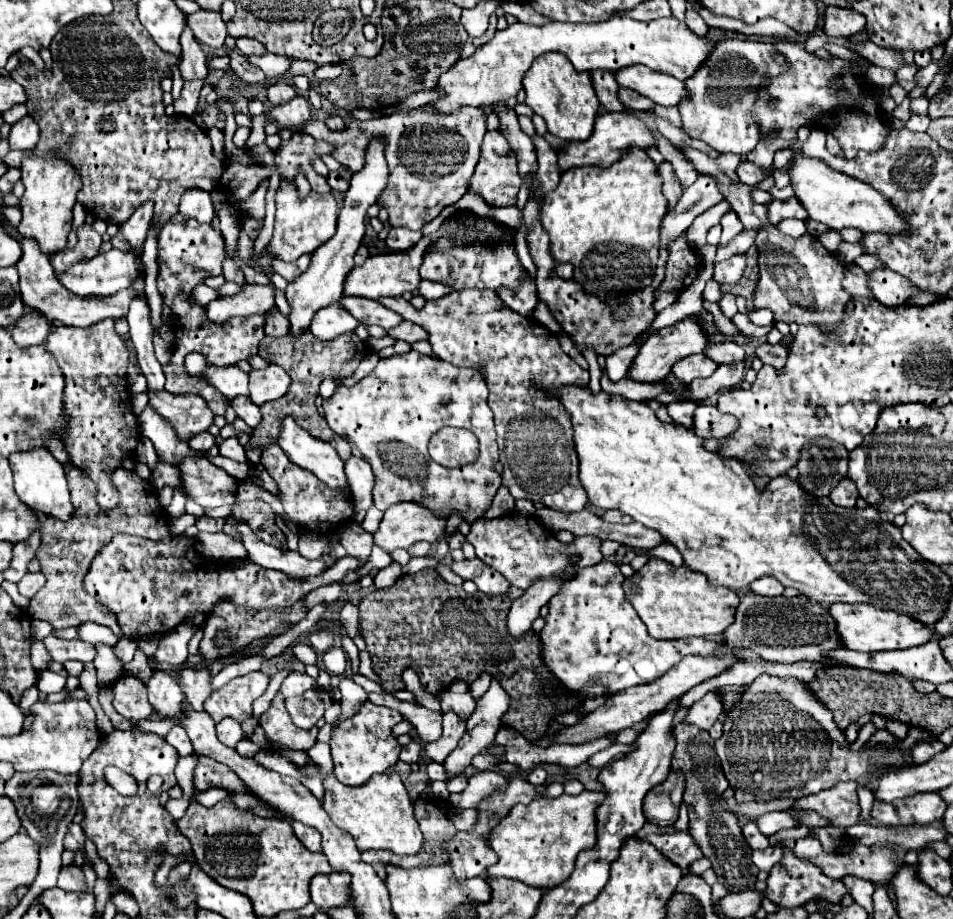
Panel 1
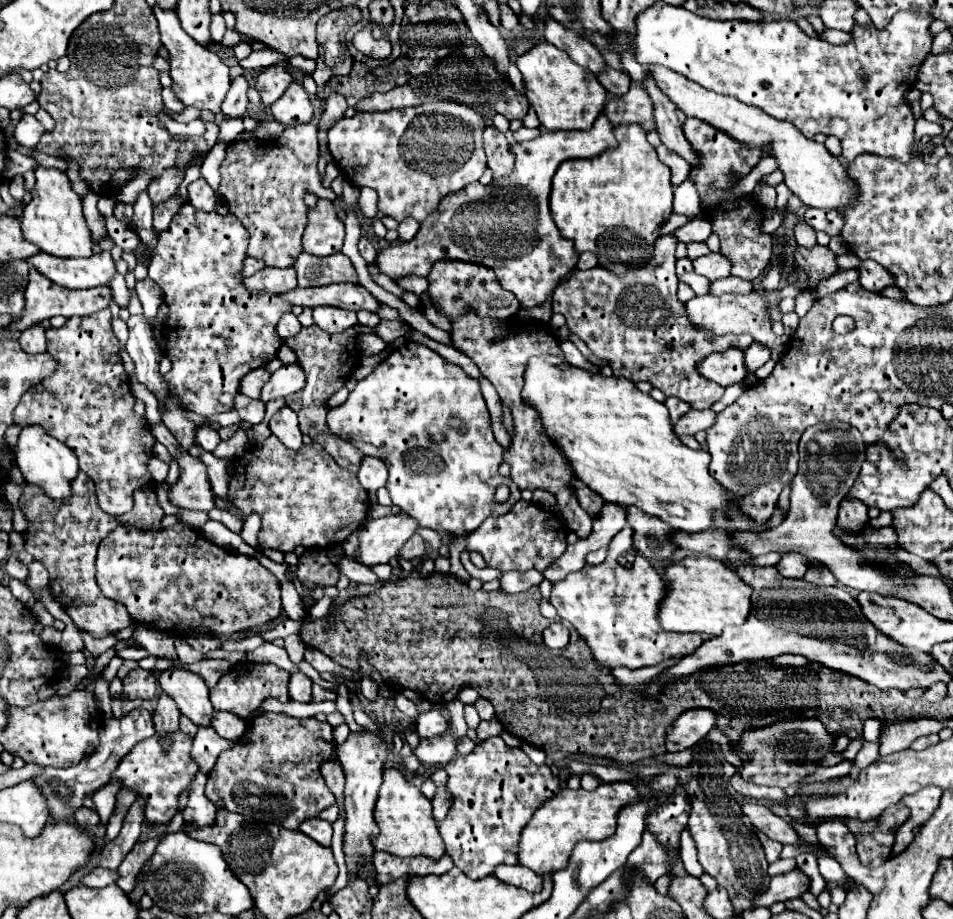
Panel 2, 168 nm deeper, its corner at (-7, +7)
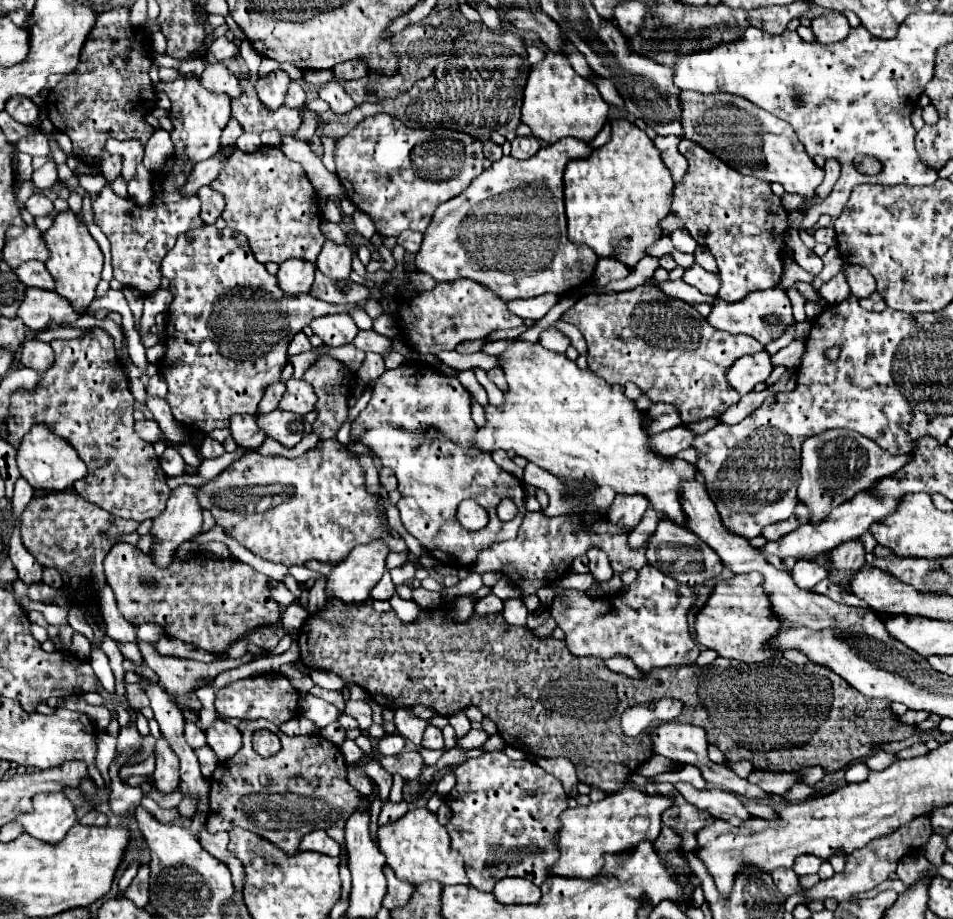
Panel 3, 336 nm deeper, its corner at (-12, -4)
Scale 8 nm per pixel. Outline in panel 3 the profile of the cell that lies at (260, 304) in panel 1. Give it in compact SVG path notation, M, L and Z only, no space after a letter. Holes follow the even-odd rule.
M288 259L280 265L278 271L278 283L282 291L288 295L298 295L298 293L308 293L314 281L316 265L304 259Z

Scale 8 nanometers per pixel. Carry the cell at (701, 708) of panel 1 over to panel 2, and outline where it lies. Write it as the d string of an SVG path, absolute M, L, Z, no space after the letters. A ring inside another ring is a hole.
M693 708L685 710L673 724L673 728L667 732L665 748L667 752L679 752L695 742L699 742L707 732L715 726L717 714L709 708Z

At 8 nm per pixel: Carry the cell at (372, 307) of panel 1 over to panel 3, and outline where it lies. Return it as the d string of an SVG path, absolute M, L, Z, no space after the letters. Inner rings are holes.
M202 225L200 229L188 231L184 235L178 235L176 245L166 253L166 257L162 259L162 275L170 279L170 291L174 291L174 303L170 305L170 319L166 323L166 355L160 363L160 375L166 379L168 385L168 395L166 401L172 409L172 415L178 423L182 423L186 429L190 429L190 433L200 431L200 433L210 433L218 427L228 427L230 417L234 413L248 413L248 415L256 415L258 413L258 403L262 401L262 395L266 391L268 385L280 381L280 373L284 369L284 365L288 363L288 343L294 339L296 333L300 333L312 319L320 317L320 315L330 315L330 313L338 313L338 311L350 311L356 305L350 307L334 307L332 303L322 303L320 299L308 295L308 293L298 293L298 295L288 295L278 287L278 281L272 279L272 275L266 271L266 267L262 263L256 261L254 253L248 247L248 241L242 233L236 233L228 227L224 229L216 229L214 225Z

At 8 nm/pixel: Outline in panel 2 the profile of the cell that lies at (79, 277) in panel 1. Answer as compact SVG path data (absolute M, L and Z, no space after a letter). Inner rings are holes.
M39 252L29 260L39 272L63 288L95 288L105 286L117 274L109 252L93 254L89 258L57 258Z

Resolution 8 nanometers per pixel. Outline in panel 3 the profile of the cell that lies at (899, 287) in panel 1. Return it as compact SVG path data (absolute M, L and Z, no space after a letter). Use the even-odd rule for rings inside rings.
M844 265L844 273L846 273L846 281L850 285L850 291L854 297L868 297L870 293L876 291L874 287L874 277L870 275L870 271L866 271L860 265Z

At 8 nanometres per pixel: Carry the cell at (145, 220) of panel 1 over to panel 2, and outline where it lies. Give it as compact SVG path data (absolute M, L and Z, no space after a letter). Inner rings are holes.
M165 172L165 176L161 176L161 180L151 180L151 184L147 188L151 202L161 204L161 202L169 200L169 196L175 194L181 180L183 180L183 176L177 176L177 172Z

